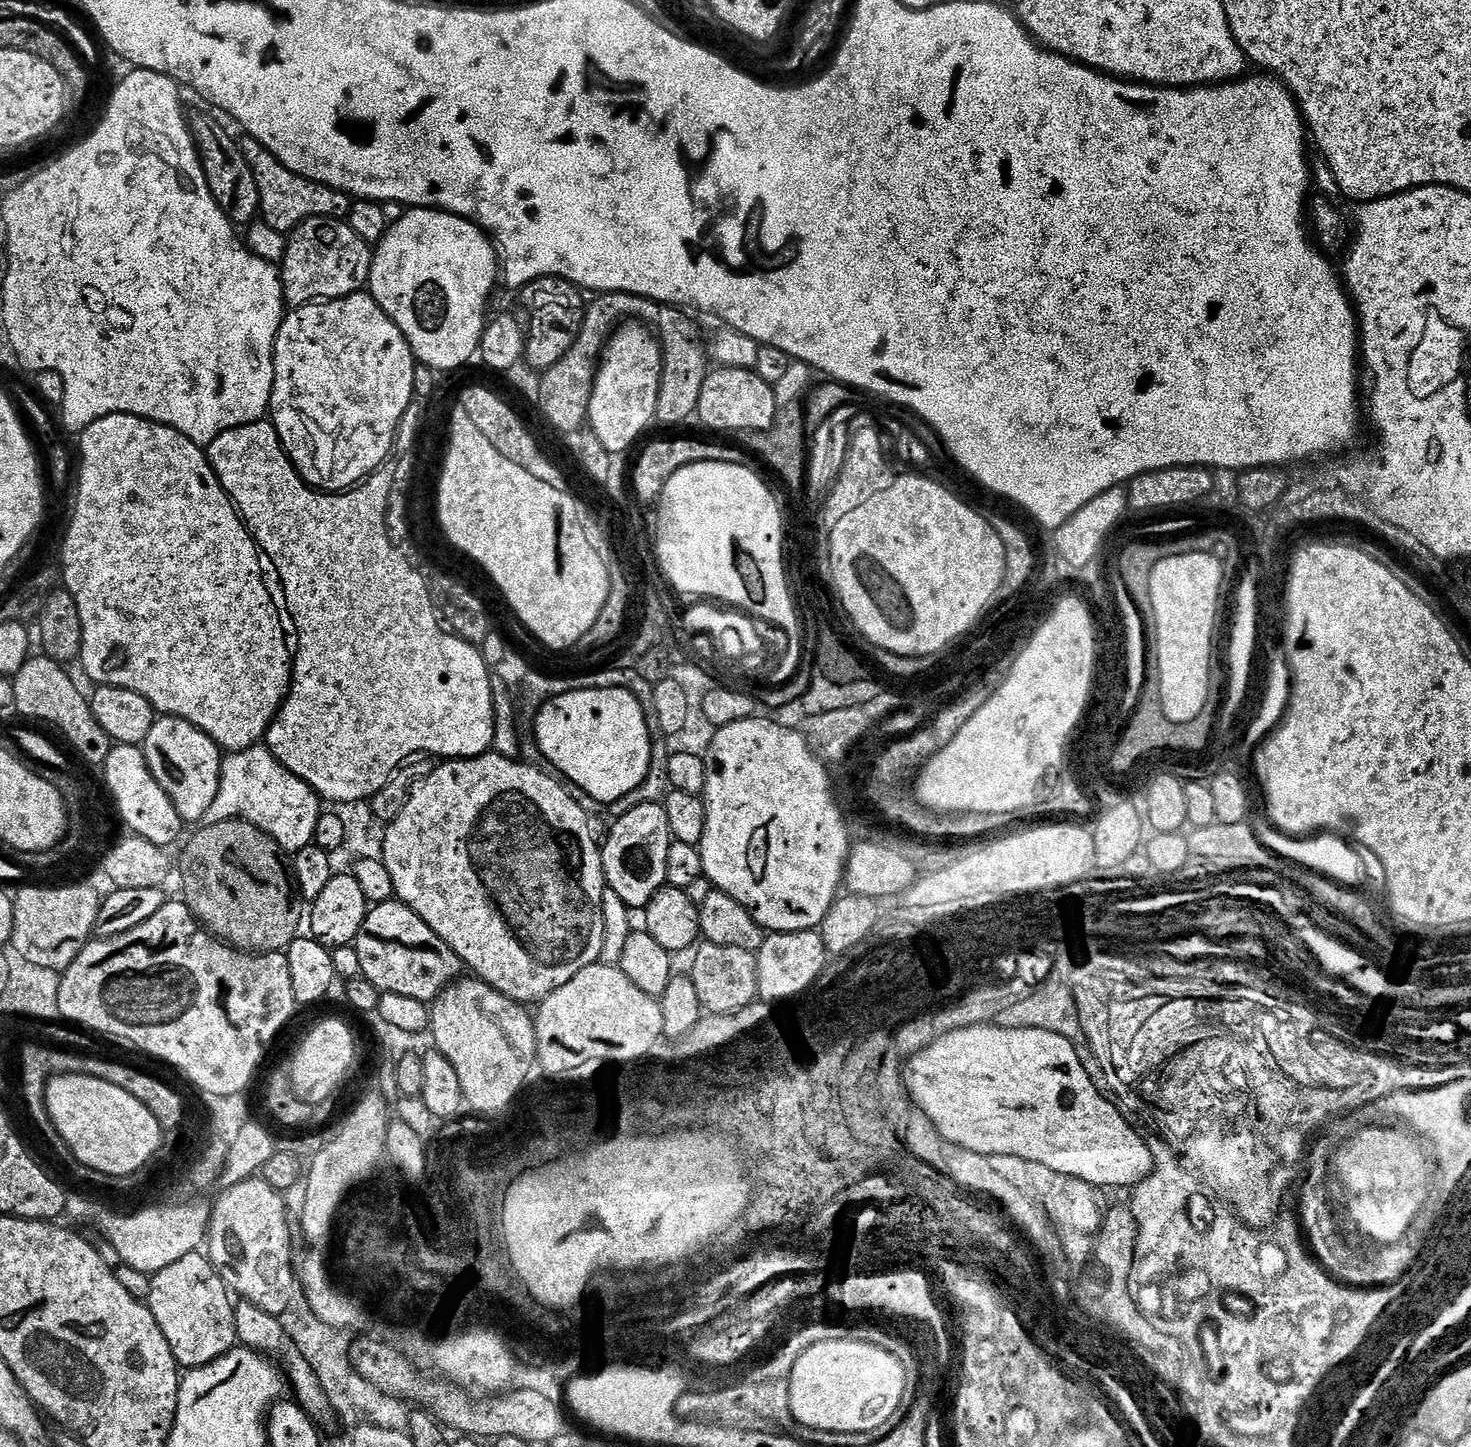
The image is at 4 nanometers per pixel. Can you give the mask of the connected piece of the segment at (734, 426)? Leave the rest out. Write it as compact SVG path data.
M717 367L709 371L702 386L702 398L698 398L698 420L716 432L765 432L774 422L777 405L773 385L758 373L750 368Z

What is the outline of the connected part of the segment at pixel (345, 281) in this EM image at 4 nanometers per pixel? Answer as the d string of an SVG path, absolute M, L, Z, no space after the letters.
M319 216L302 222L288 236L286 254L279 265L284 299L292 308L325 300L340 300L361 291L367 285L372 269L373 249L354 234L340 218Z

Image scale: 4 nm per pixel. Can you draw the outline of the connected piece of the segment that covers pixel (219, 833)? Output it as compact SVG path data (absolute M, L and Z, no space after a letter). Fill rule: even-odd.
M237 818L204 824L201 829L201 832L187 837L189 840L184 848L184 857L178 860L178 872L184 875L183 903L213 936L241 952L284 952L301 935L300 919L306 916L306 904L296 885L294 864L289 853L278 846L270 834L249 820Z

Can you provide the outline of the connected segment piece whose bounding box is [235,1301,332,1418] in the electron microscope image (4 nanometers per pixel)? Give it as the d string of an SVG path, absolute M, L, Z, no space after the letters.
M239 1301L235 1305L235 1328L237 1341L247 1348L252 1348L258 1352L263 1352L266 1356L274 1359L281 1367L285 1379L289 1382L291 1391L294 1390L295 1401L305 1412L316 1418L318 1414L331 1413L332 1407L330 1398L325 1391L320 1378L310 1362L304 1358L298 1345L284 1331L279 1317L266 1313L261 1307L248 1301Z

